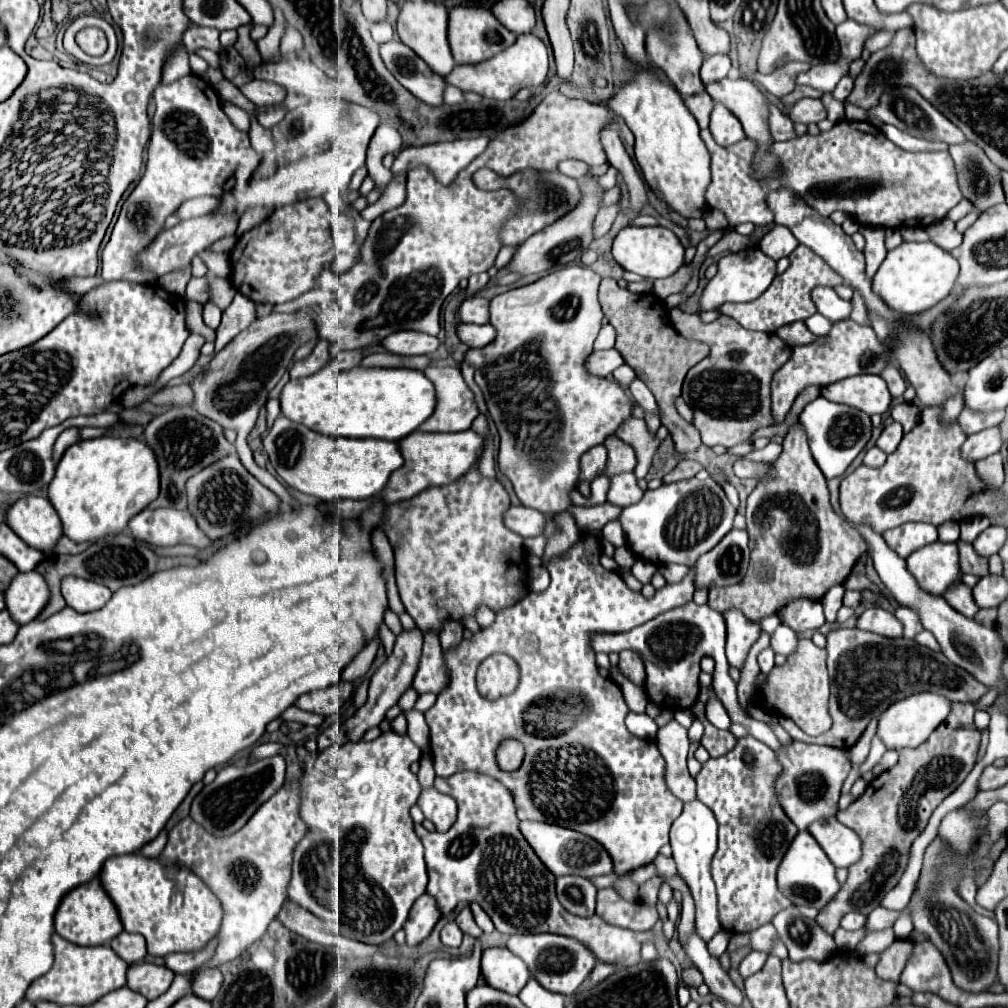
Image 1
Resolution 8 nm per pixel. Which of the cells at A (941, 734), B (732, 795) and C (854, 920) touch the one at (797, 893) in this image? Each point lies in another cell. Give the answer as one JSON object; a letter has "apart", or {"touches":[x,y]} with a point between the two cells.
{"A":{"touches":[832,899]},"B":{"touches":[779,867]},"C":"apart"}

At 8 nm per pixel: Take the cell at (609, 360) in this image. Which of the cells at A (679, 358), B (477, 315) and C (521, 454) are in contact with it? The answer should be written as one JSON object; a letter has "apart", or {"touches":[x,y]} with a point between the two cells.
{"A":{"touches":[620,354]},"B":"apart","C":{"touches":[592,372]}}

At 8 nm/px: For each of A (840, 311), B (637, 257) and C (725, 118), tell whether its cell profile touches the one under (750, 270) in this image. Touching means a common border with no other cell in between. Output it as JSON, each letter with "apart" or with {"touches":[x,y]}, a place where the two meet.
{"A":"apart","B":"apart","C":"apart"}

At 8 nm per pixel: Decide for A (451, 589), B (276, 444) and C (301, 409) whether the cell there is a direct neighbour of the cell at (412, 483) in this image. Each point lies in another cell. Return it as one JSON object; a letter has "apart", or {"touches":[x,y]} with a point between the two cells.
{"A":{"touches":[435,486]},"B":{"touches":[395,469]},"C":{"touches":[407,435]}}

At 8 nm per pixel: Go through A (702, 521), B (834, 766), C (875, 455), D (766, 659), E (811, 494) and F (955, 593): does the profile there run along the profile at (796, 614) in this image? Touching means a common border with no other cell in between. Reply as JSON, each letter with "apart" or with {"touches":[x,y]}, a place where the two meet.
{"A":"apart","B":"apart","C":"apart","D":"apart","E":{"touches":[797,597]},"F":"apart"}

